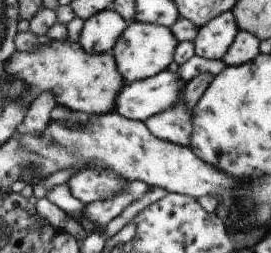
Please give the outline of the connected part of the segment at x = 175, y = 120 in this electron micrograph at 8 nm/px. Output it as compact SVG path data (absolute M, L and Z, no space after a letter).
M183 88L169 109L148 117L143 125L156 138L187 147L191 136L191 114L183 104Z

